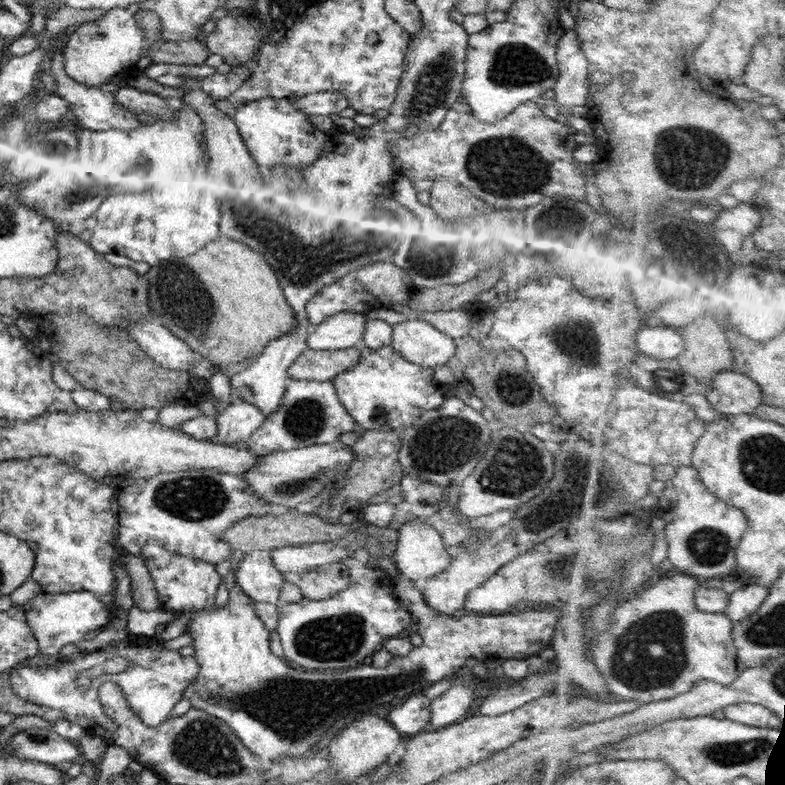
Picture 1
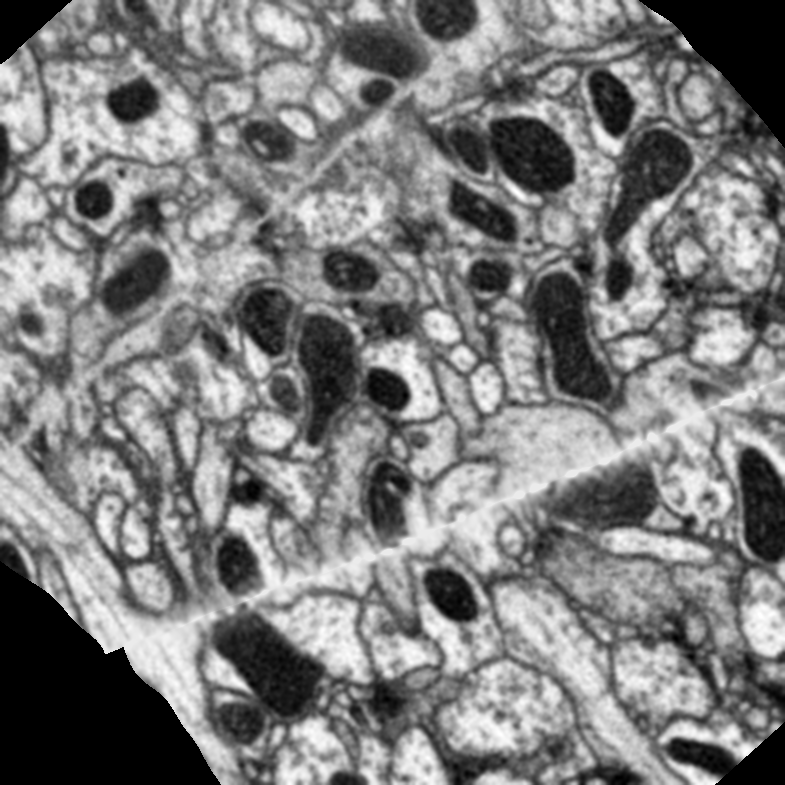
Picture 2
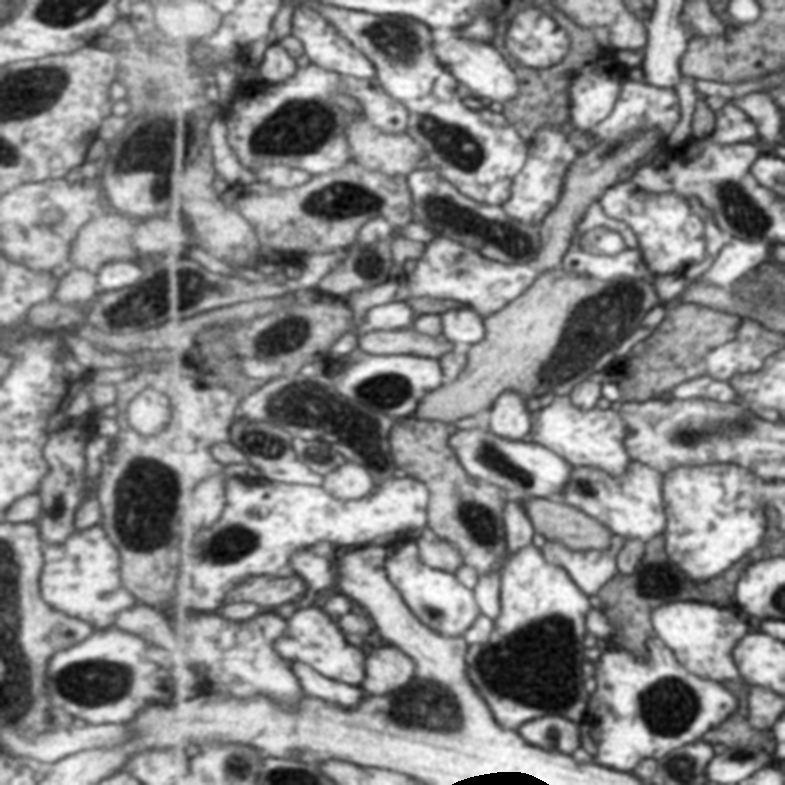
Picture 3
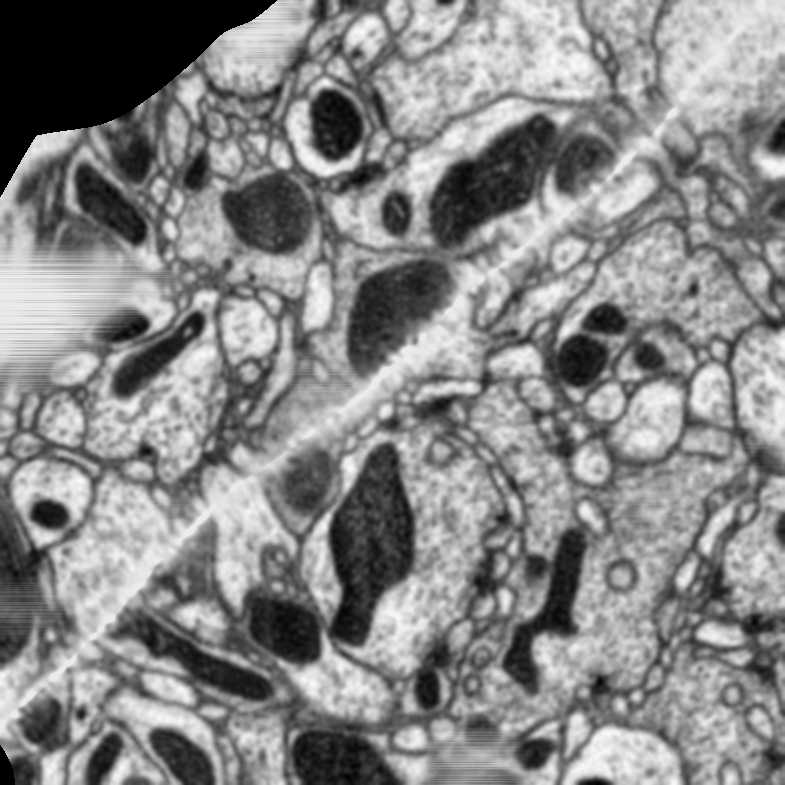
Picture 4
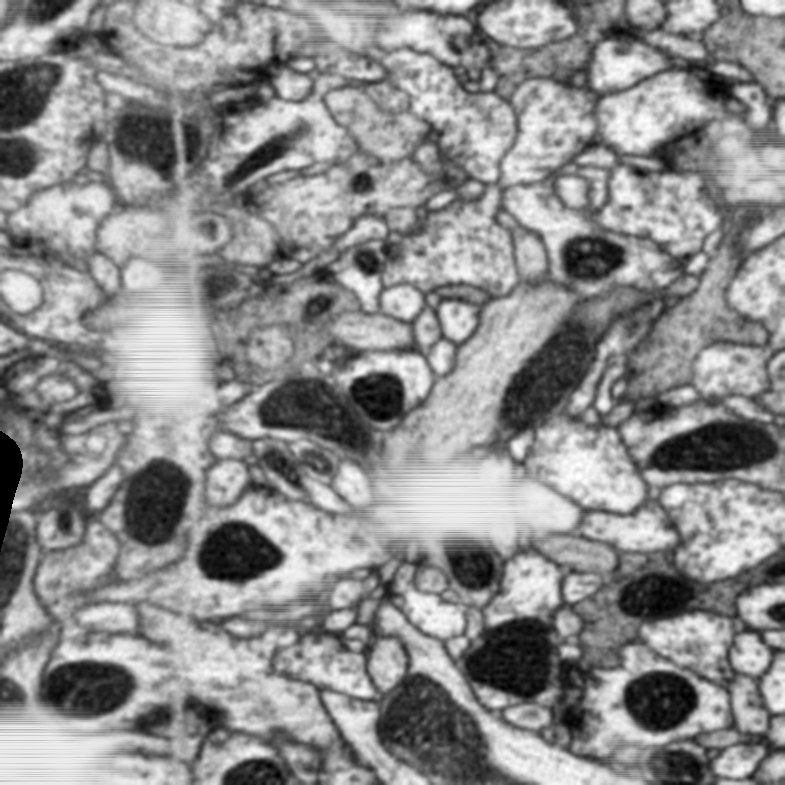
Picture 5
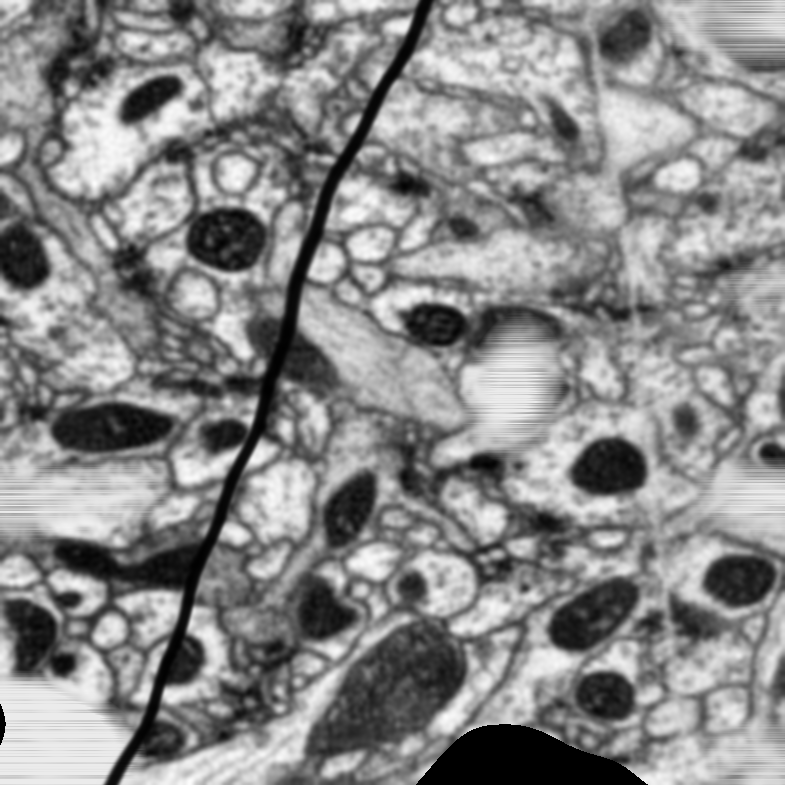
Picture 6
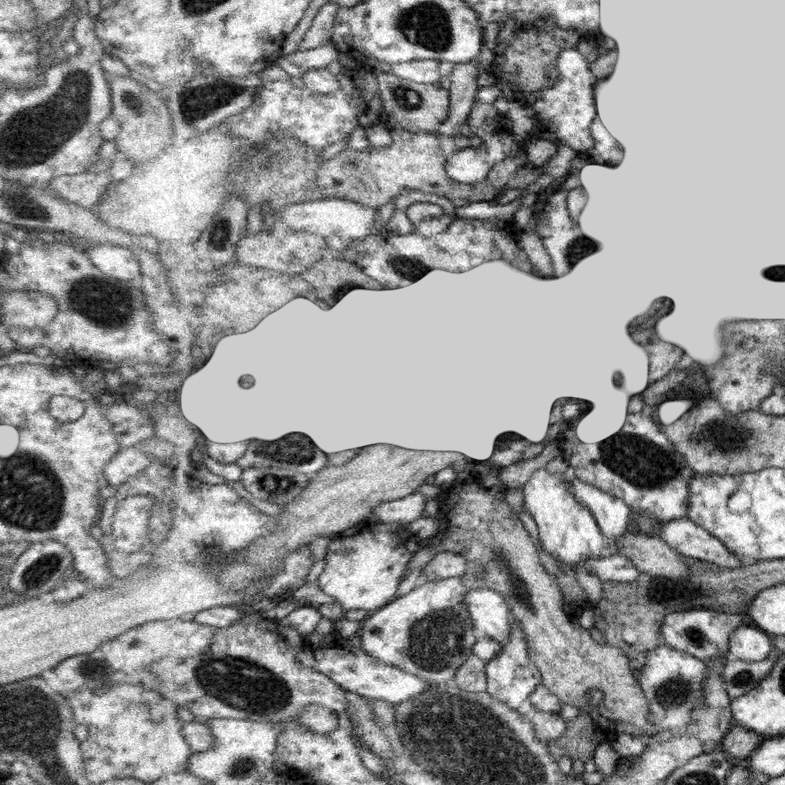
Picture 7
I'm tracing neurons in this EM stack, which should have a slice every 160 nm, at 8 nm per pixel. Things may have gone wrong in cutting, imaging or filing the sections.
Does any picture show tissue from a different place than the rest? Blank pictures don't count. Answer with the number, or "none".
4

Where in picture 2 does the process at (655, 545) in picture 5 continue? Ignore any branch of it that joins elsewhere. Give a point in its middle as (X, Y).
(456, 612)

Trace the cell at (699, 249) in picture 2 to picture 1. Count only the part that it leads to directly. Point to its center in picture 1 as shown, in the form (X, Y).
(324, 103)

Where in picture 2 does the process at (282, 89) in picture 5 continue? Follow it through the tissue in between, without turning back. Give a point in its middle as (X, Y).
(556, 84)

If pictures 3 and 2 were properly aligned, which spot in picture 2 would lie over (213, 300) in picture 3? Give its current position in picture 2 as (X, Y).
(345, 202)

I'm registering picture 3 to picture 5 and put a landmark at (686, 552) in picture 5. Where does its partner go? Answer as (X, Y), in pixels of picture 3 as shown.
(691, 534)

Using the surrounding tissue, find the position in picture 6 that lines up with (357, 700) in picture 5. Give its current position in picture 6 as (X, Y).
(494, 630)

